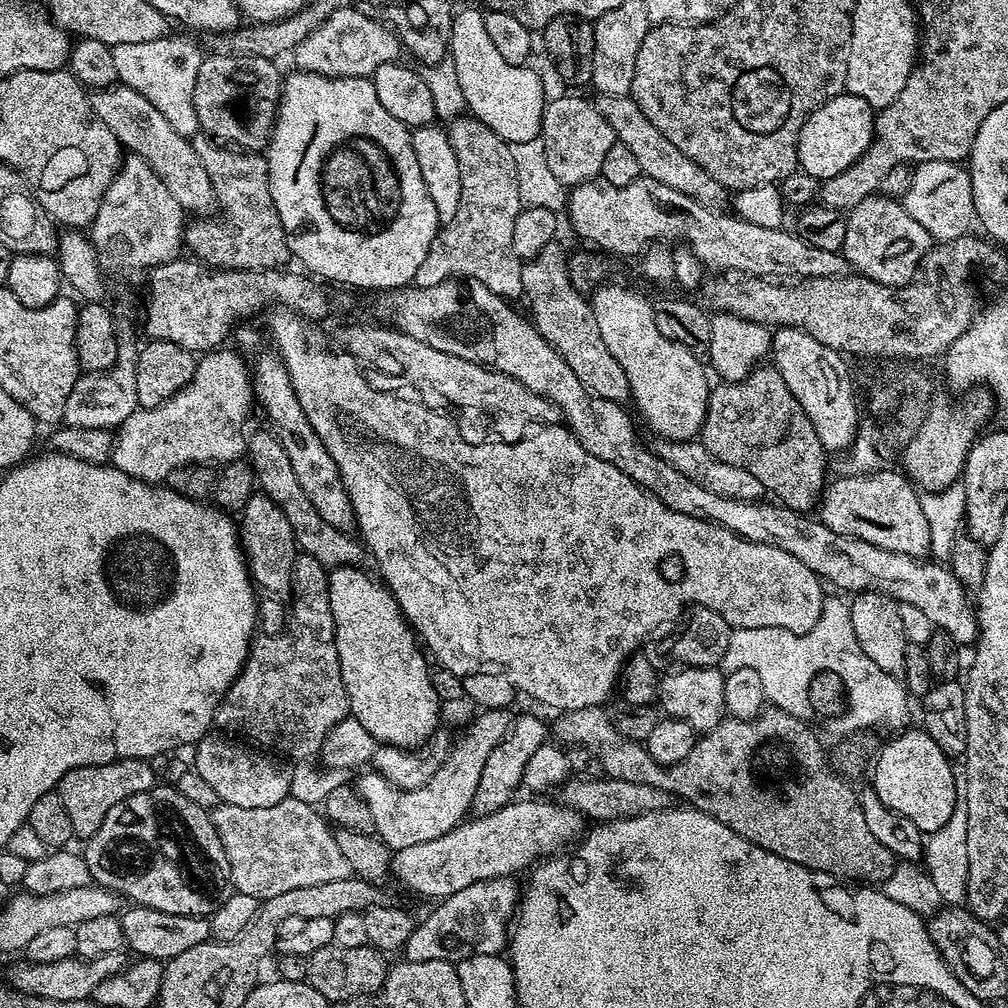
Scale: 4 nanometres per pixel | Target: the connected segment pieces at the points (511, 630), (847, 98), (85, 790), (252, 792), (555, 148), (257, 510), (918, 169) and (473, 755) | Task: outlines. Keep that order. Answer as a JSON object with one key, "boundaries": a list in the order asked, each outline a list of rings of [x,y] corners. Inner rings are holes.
{"boundaries":[[[[273,312],[276,313],[268,320],[268,328],[272,331],[271,343],[275,351],[280,353],[290,374],[294,394],[298,396],[298,402],[302,402],[302,410],[306,410],[306,418],[310,420],[314,434],[318,434],[322,446],[326,446],[330,458],[334,458],[338,466],[356,515],[355,527],[358,529],[359,539],[368,549],[374,564],[376,560],[383,583],[394,594],[402,614],[412,625],[412,631],[422,641],[430,656],[432,651],[431,659],[436,659],[435,663],[439,667],[462,678],[472,672],[485,670],[505,672],[517,693],[524,695],[525,692],[530,699],[562,713],[607,705],[613,695],[611,692],[615,688],[617,691],[620,672],[628,657],[653,634],[671,625],[685,611],[686,606],[706,606],[722,614],[722,618],[732,628],[781,628],[791,632],[805,632],[810,630],[810,626],[814,626],[814,622],[818,622],[826,599],[825,585],[819,576],[802,566],[802,562],[798,562],[794,554],[786,554],[786,550],[775,548],[772,544],[744,540],[722,526],[711,524],[709,520],[690,518],[690,514],[678,514],[670,510],[670,506],[666,506],[658,497],[651,496],[645,488],[622,474],[618,466],[610,466],[610,462],[594,458],[594,454],[587,452],[567,427],[559,423],[537,427],[524,439],[512,444],[505,440],[488,442],[492,444],[473,442],[466,438],[461,429],[460,433],[442,413],[435,412],[416,400],[403,400],[400,396],[391,396],[388,392],[372,388],[371,382],[364,377],[365,369],[360,361],[346,351],[328,348],[323,334],[316,329],[319,327],[313,326],[294,312]]],[[[851,94],[830,98],[809,114],[798,134],[796,163],[799,171],[813,175],[821,182],[834,178],[834,174],[842,174],[842,170],[858,162],[858,158],[870,146],[875,129],[874,110],[866,98]]],[[[117,758],[109,764],[81,764],[74,770],[63,773],[58,781],[58,791],[62,806],[66,806],[66,815],[70,817],[73,837],[87,842],[102,826],[106,814],[113,806],[118,806],[130,794],[142,794],[157,787],[156,772],[144,758]]],[[[205,734],[201,740],[195,741],[194,770],[202,774],[202,778],[206,778],[207,784],[214,790],[214,794],[218,794],[221,802],[247,808],[261,808],[274,806],[289,799],[292,773],[287,767],[284,769],[279,764],[281,763],[279,759],[273,758],[267,751],[245,746],[235,739],[225,738],[220,734],[215,735]]],[[[580,94],[572,95],[576,96],[556,96],[553,100],[551,97],[545,103],[538,137],[539,143],[542,145],[543,162],[550,168],[550,173],[554,174],[558,182],[564,186],[575,186],[587,180],[597,179],[602,170],[604,155],[610,151],[610,146],[618,143],[610,122],[606,122],[606,118],[600,113],[599,107],[593,101],[591,104],[590,101],[583,100]]],[[[253,493],[241,511],[238,531],[253,583],[267,597],[283,602],[289,601],[292,595],[293,568],[296,565],[298,549],[290,522],[287,521],[281,508],[263,493]]],[[[954,160],[915,165],[910,190],[906,190],[902,203],[906,214],[910,214],[936,242],[967,236],[971,229],[968,227],[974,224],[972,179],[967,167]]],[[[486,708],[475,714],[477,716],[469,722],[468,729],[453,739],[447,758],[442,766],[438,766],[438,770],[434,770],[426,786],[418,786],[418,790],[398,790],[375,770],[359,773],[360,781],[355,781],[354,787],[374,817],[375,835],[387,848],[395,850],[418,846],[420,840],[442,838],[442,834],[456,827],[472,812],[474,790],[478,790],[478,778],[482,778],[486,758],[490,758],[490,750],[498,746],[514,719],[513,713],[507,708]]]]}

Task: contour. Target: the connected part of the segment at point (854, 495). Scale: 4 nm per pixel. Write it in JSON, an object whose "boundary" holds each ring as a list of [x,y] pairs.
{"boundary":[[[884,471],[868,472],[864,476],[836,476],[833,484],[831,481],[825,487],[818,501],[818,518],[823,524],[830,526],[830,530],[862,538],[862,542],[870,542],[870,546],[917,558],[927,557],[930,553],[930,528],[926,526],[926,514],[922,514],[921,495],[903,471]]]}

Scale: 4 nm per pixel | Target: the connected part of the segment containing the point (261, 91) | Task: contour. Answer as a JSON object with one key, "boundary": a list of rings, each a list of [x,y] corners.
{"boundary":[[[211,54],[205,55],[200,61],[198,70],[198,82],[194,82],[194,110],[198,110],[198,122],[200,123],[200,132],[203,135],[212,137],[213,140],[225,145],[235,146],[237,149],[245,152],[260,152],[267,149],[268,141],[272,139],[272,127],[276,125],[276,109],[280,107],[280,94],[282,85],[280,85],[280,72],[275,68],[273,61],[266,56],[234,56],[231,54]]]}

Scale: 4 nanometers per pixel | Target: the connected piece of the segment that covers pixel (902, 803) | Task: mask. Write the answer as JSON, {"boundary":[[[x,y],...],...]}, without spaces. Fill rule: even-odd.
{"boundary":[[[923,730],[916,732],[901,731],[884,749],[876,760],[870,787],[902,818],[910,818],[914,826],[925,834],[942,830],[954,814],[958,802],[958,776],[952,773],[953,761]],[[901,735],[901,736],[900,736]]]}

